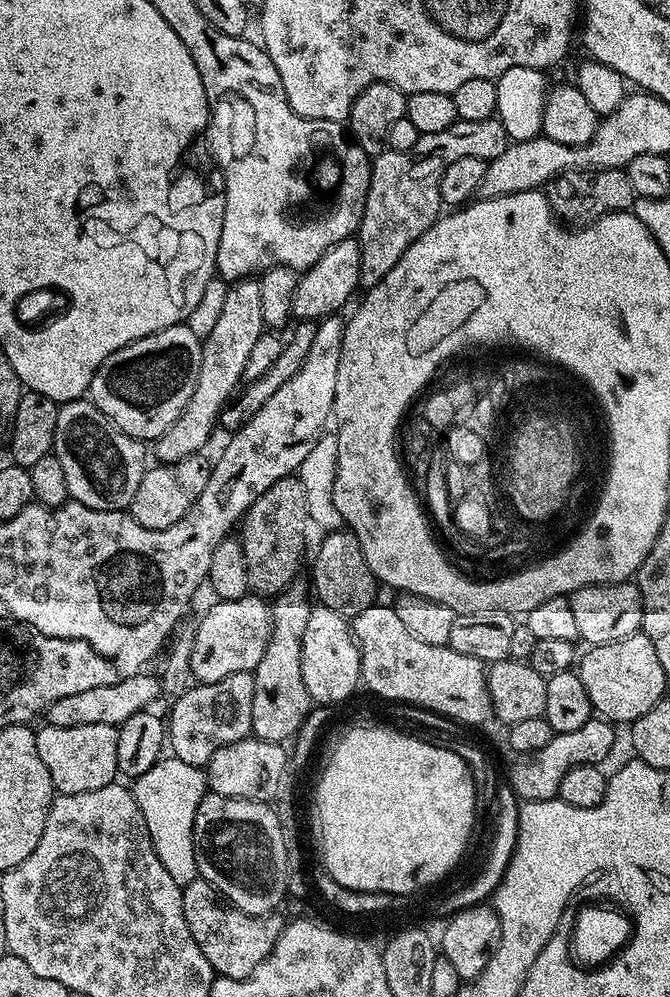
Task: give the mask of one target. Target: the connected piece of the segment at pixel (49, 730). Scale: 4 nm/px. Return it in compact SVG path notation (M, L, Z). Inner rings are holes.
M45 723L44 728L35 729L38 755L50 773L50 782L59 795L90 794L90 790L102 790L102 786L110 786L118 776L118 727L106 726L54 726Z

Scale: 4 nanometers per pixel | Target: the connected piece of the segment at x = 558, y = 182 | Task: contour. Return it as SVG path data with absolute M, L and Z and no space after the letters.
M600 168L597 172L563 172L561 176L556 176L548 181L546 195L548 204L552 207L552 215L557 220L576 230L587 228L595 220L600 220L612 212L629 211L637 198L634 186L630 186L630 178L627 171L619 168Z

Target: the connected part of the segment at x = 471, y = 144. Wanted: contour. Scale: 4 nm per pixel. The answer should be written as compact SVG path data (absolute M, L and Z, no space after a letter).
M457 118L446 130L438 130L438 134L417 135L415 139L412 148L405 152L386 150L371 161L370 186L358 229L362 250L361 289L367 290L382 282L382 278L394 270L394 262L398 262L408 247L441 215L440 179L442 170L446 170L450 162L467 156L491 158L502 154L510 143L498 118L482 122Z

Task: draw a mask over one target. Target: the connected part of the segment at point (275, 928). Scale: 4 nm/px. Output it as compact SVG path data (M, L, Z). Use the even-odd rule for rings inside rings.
M199 878L183 885L182 914L186 918L186 926L190 926L190 934L194 934L194 942L198 942L202 954L206 954L206 962L210 962L213 973L226 978L246 978L254 974L270 950L274 950L285 925L285 921L279 920L276 914L255 916L239 912L222 902L216 889Z

